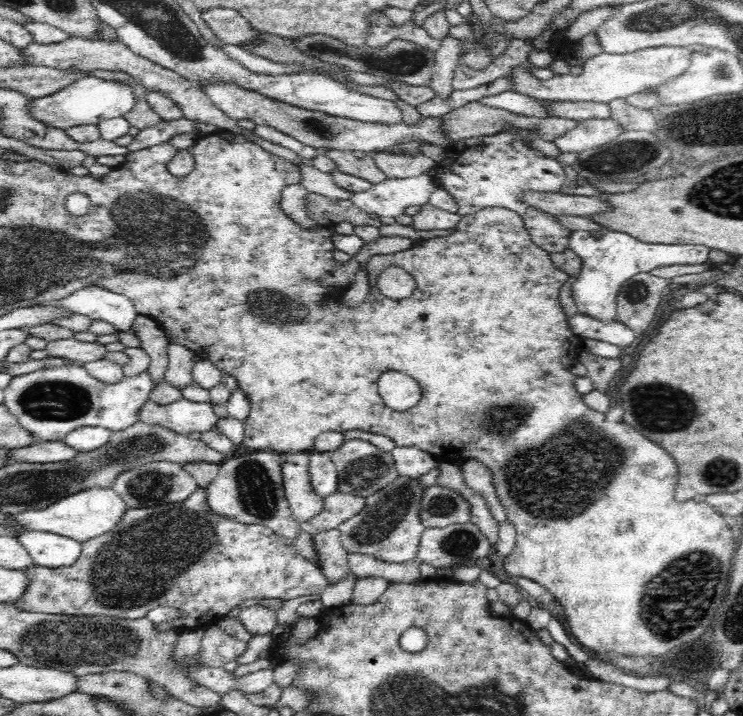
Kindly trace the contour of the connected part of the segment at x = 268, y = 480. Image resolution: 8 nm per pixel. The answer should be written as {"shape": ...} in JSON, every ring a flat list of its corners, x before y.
{"shape":[[260,450,220,463,218,476,207,486,206,494,209,507,224,518,266,526,290,540,302,532,301,522,294,520,285,495,279,453]]}

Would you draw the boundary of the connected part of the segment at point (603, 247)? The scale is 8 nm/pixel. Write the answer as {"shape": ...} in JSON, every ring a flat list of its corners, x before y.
{"shape":[[602,229,574,230,569,236,569,247,582,260,582,269,572,283,572,297,579,312,602,321,616,319,617,297,626,280,642,272,651,273,662,266,674,264,705,264,711,248,691,244,652,244,629,234]]}

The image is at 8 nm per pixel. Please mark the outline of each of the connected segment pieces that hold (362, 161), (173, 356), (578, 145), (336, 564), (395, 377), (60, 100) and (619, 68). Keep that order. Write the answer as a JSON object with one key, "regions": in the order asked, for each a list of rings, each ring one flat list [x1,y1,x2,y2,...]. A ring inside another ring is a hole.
{"regions":[[[325,150,322,152,335,162,337,169,344,174,366,179,372,184,385,181,387,176,377,167,370,153,350,150]],[[168,344,169,365,165,372,165,381,182,391,193,382,195,354,180,344]],[[591,118,579,123,572,129,558,136,554,143,560,154,567,152,584,152,604,146,607,142,620,136,625,130,611,118]],[[337,528,316,534,314,548,318,558,317,565,327,578,327,584,334,584,352,573,348,564,348,551,342,546,342,533]],[[398,372,382,374,378,382,379,394,390,408,402,412,417,406,422,399,422,390,414,378]],[[90,75,72,82,70,86,66,86,54,94,33,99,29,111,32,118,38,122,66,130,74,126,100,124,103,120,123,117,133,109,134,105,135,94,129,84]],[[658,46,658,49,638,50,638,53,608,54,603,52,590,58,584,71,570,77,554,76,550,81,540,81,532,76,526,65,518,65,511,73,514,84,511,90,539,100,570,102,612,102,634,93,652,90,662,83,681,75,692,63,693,48,682,46]]]}

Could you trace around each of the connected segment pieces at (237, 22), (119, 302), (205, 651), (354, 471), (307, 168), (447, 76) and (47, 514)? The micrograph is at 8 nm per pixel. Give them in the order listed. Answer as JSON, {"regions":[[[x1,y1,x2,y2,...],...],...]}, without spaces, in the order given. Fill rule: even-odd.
{"regions":[[[210,8,201,11,201,19,208,23,214,36,223,43,242,46,252,44,258,31,237,10,226,8]],[[88,286,76,290,64,300,42,302,40,307,62,307,81,316,88,316,94,321,106,321,117,331,131,331,133,323,139,316,132,300,125,295,111,292,106,288]],[[217,624,205,628,199,659,202,665,223,667,246,650,246,643,221,630]],[[346,439,346,442,338,450,332,450,331,453,338,471,338,491,340,492,349,492,368,498,380,488,392,484,399,476,395,469,392,453,384,452,366,440]],[[310,160,299,166,301,170,301,185,307,192,313,192,332,199,348,200,353,195,352,192,340,188,332,178,330,173,322,172]],[[445,36,441,40,440,48,435,56,435,62,432,65,431,81,429,87,436,92,441,98,447,98,454,87,452,78,456,67,461,63,461,46,460,40]],[[88,488,78,494,70,494,44,510,20,512,20,514,8,514,14,527,20,525,25,532,39,530,52,534,60,534,64,538,72,538,77,542,84,543,88,540,107,534,122,520,126,512,126,503,122,497,112,488]]]}

